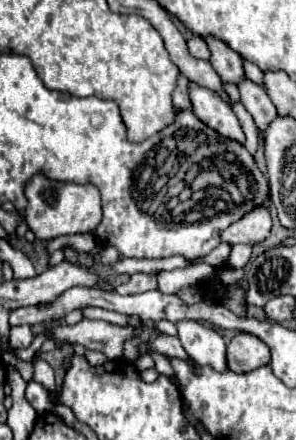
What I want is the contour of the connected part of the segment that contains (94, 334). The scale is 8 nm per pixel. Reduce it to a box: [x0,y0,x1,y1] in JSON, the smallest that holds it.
[52,319,140,359]

